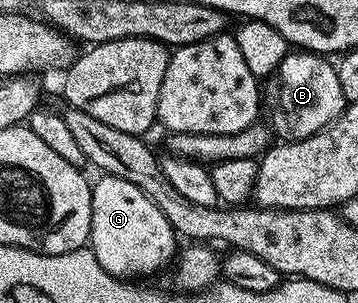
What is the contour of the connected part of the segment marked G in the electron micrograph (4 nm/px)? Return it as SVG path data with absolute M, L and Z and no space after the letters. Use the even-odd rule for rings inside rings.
M107 174L92 184L92 221L88 239L94 258L117 278L152 276L173 263L178 252L176 231L166 222L166 214L134 182Z

